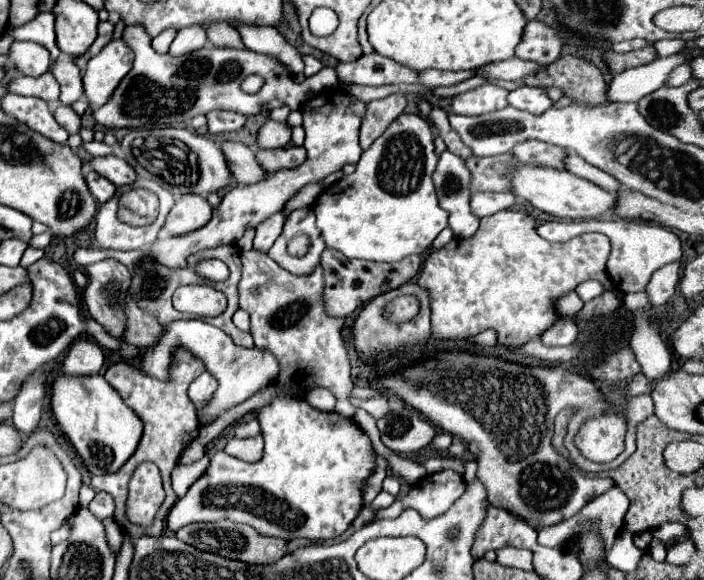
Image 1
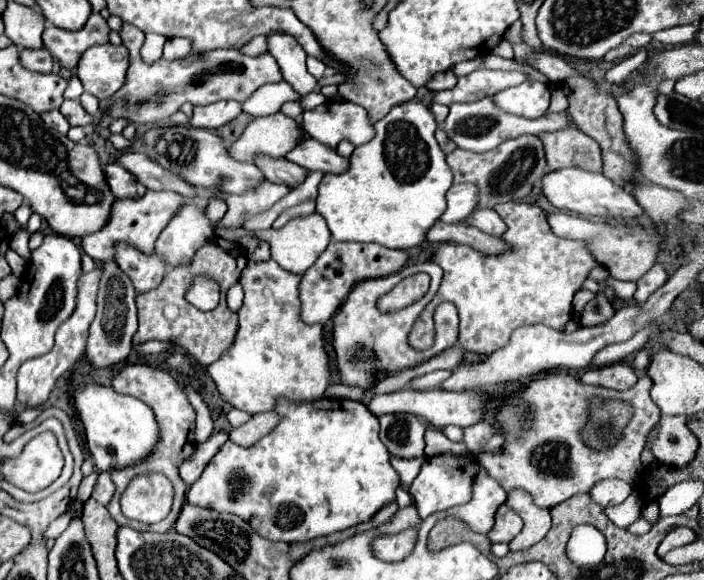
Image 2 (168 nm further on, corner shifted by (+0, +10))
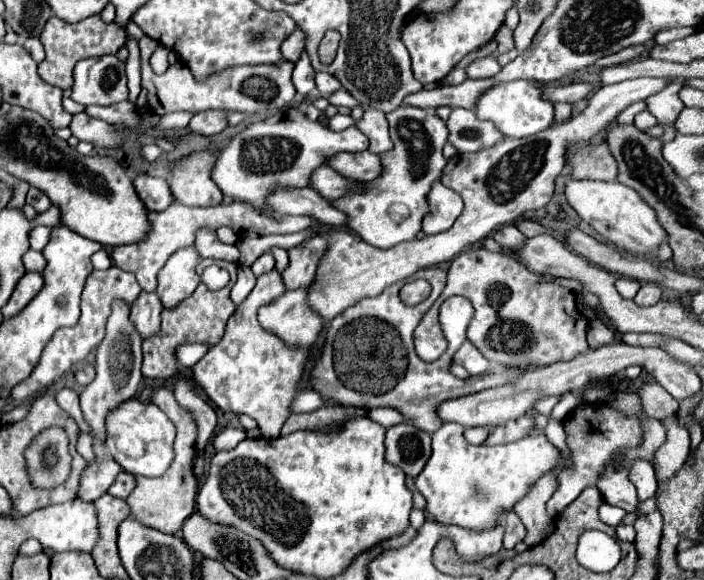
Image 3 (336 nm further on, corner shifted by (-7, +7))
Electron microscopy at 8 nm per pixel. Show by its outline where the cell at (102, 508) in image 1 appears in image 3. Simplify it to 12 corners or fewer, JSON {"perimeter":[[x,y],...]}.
{"perimeter":[[119,473],[109,495],[125,499],[135,489],[135,477]]}

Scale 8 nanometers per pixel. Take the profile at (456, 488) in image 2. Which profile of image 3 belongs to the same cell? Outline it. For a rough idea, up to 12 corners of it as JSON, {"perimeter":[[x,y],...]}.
{"perimeter":[[433,433],[415,479],[427,513],[495,529],[559,451],[545,435],[469,445]]}

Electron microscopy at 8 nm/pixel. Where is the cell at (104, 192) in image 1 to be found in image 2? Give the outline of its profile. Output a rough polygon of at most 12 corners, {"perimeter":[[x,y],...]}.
{"perimeter":[[106,164],[116,198],[136,198],[146,188],[120,164]]}

